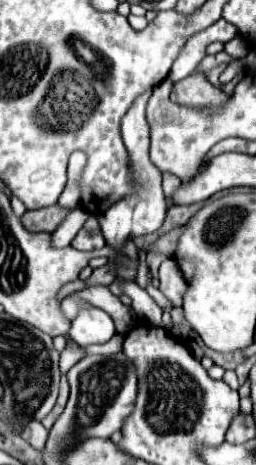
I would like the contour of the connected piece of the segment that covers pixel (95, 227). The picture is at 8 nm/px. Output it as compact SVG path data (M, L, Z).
M94 215L86 221L86 225L78 231L78 235L72 239L72 247L78 251L94 251L94 249L102 249L106 245L100 225L94 219Z

